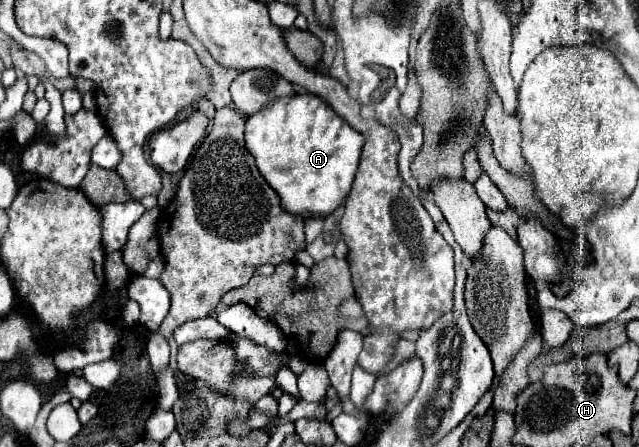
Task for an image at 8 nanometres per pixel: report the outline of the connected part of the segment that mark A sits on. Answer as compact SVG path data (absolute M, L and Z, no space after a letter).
M295 94L289 98L273 100L271 104L265 104L257 114L253 114L247 120L245 144L249 152L255 156L261 176L277 192L283 210L303 218L321 218L333 214L347 200L365 138L359 132L355 132L355 128L351 128L341 116L337 116L333 108L319 96Z

